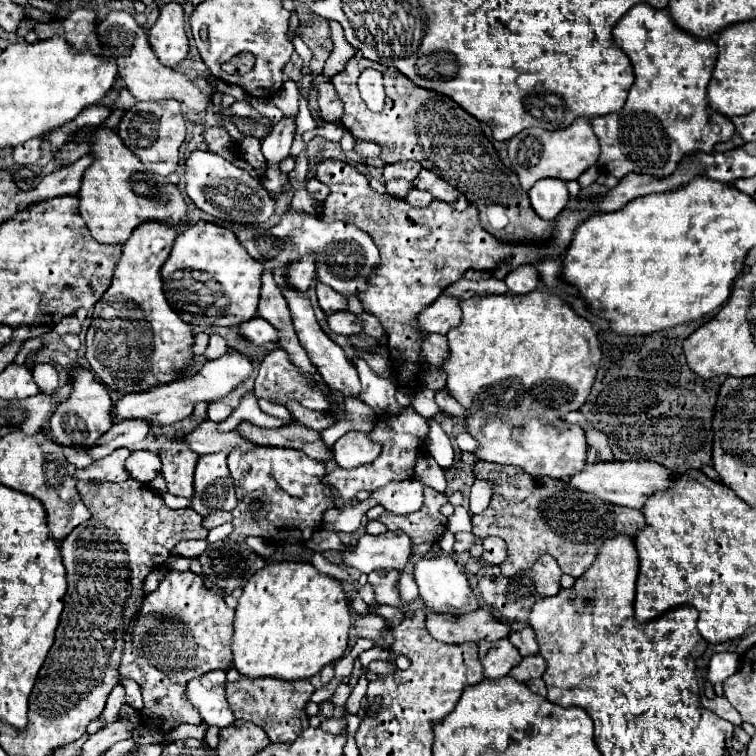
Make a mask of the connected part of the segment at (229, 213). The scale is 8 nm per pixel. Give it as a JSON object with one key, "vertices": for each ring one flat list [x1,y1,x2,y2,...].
{"vertices":[[194,150,186,160,186,194,202,210,228,222,268,222,274,214,274,198,262,188,262,184,246,170,230,164,214,152]]}

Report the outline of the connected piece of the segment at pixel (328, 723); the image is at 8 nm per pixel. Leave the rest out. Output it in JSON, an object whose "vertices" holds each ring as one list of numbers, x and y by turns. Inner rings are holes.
{"vertices":[[328,718,328,720,324,720,322,724,320,724,320,728,322,730,326,730,326,732,330,732,330,734,342,734,342,732,346,732,346,720,342,718,342,720,336,720,336,718]]}

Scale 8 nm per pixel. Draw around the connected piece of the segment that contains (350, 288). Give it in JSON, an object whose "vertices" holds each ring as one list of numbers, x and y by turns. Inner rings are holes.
{"vertices":[[292,208,282,216,278,226,270,230,244,228,236,232,236,238,246,248,246,252,254,260,258,260,266,270,288,266,290,262,296,262,304,252,314,250,320,258,316,264,316,282,324,282,344,296,362,294,366,290,368,278,376,272,380,264,380,254,374,240,360,228,354,228,346,222,326,224,318,216,294,212]]}

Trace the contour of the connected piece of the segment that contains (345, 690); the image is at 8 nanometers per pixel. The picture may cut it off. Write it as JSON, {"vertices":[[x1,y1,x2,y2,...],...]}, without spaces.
{"vertices":[[342,682,342,684,336,688,336,692,334,692,334,696,332,696,332,702,338,704,338,706,344,706,346,700,348,700,348,696,350,696,350,692,352,692,352,688,350,688,346,682]]}

